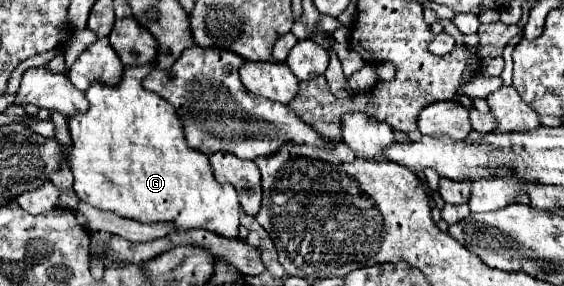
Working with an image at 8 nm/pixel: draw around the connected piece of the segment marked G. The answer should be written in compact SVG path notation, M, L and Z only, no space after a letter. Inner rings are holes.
M152 63L124 67L118 85L92 81L86 89L90 103L86 113L68 119L72 135L74 191L80 201L96 209L114 211L136 221L174 221L178 229L202 227L218 235L238 237L240 203L232 185L216 181L208 155L192 149L184 137L182 119L176 109L142 87Z

